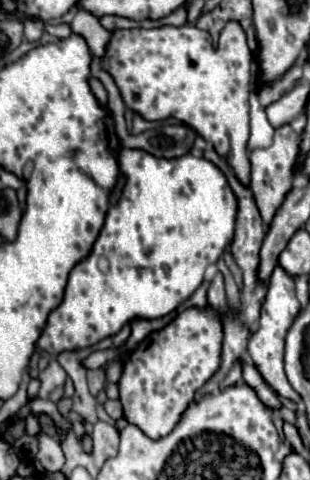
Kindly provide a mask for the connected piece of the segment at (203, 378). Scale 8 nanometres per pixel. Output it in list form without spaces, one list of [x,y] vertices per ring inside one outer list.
[[[206,305],[204,309],[200,307],[184,309],[164,329],[154,331],[144,341],[140,341],[136,349],[124,359],[122,375],[118,381],[120,403],[128,423],[140,427],[140,431],[144,431],[150,439],[160,439],[168,435],[176,427],[176,423],[182,419],[190,403],[194,401],[194,393],[220,369],[222,337],[224,337],[224,331],[222,331],[220,313],[214,307]]]

